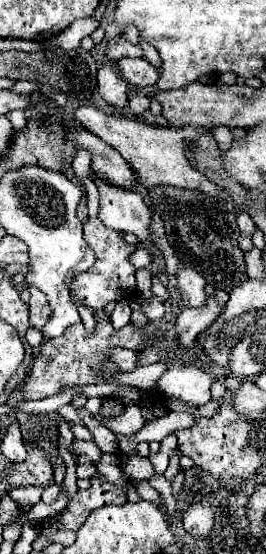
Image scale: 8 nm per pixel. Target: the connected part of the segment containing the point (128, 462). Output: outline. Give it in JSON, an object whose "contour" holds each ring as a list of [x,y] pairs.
{"contour":[[[125,456],[122,459],[122,470],[131,480],[149,480],[153,476],[153,467],[147,457]]]}

